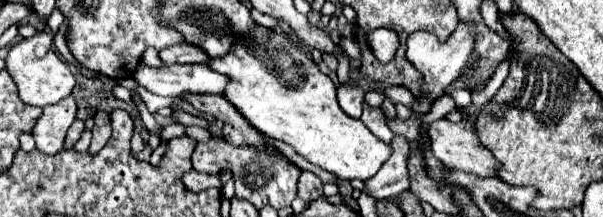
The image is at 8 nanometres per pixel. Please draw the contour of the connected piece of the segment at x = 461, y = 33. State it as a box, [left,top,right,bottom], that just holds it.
[407,21,477,113]

